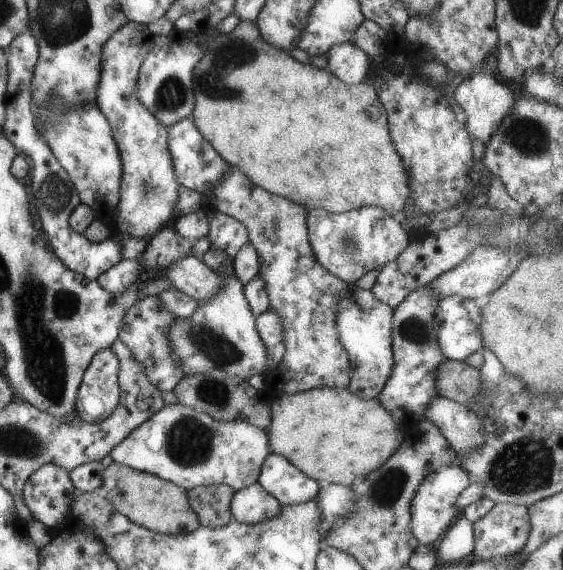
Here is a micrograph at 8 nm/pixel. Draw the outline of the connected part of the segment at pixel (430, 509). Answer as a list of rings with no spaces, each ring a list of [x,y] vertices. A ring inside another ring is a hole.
[[[452,464],[428,473],[416,487],[414,498],[411,502],[410,528],[420,545],[435,547],[448,530],[450,524],[458,520],[458,512],[455,507],[459,494],[466,490],[472,482],[470,474],[460,464]]]

